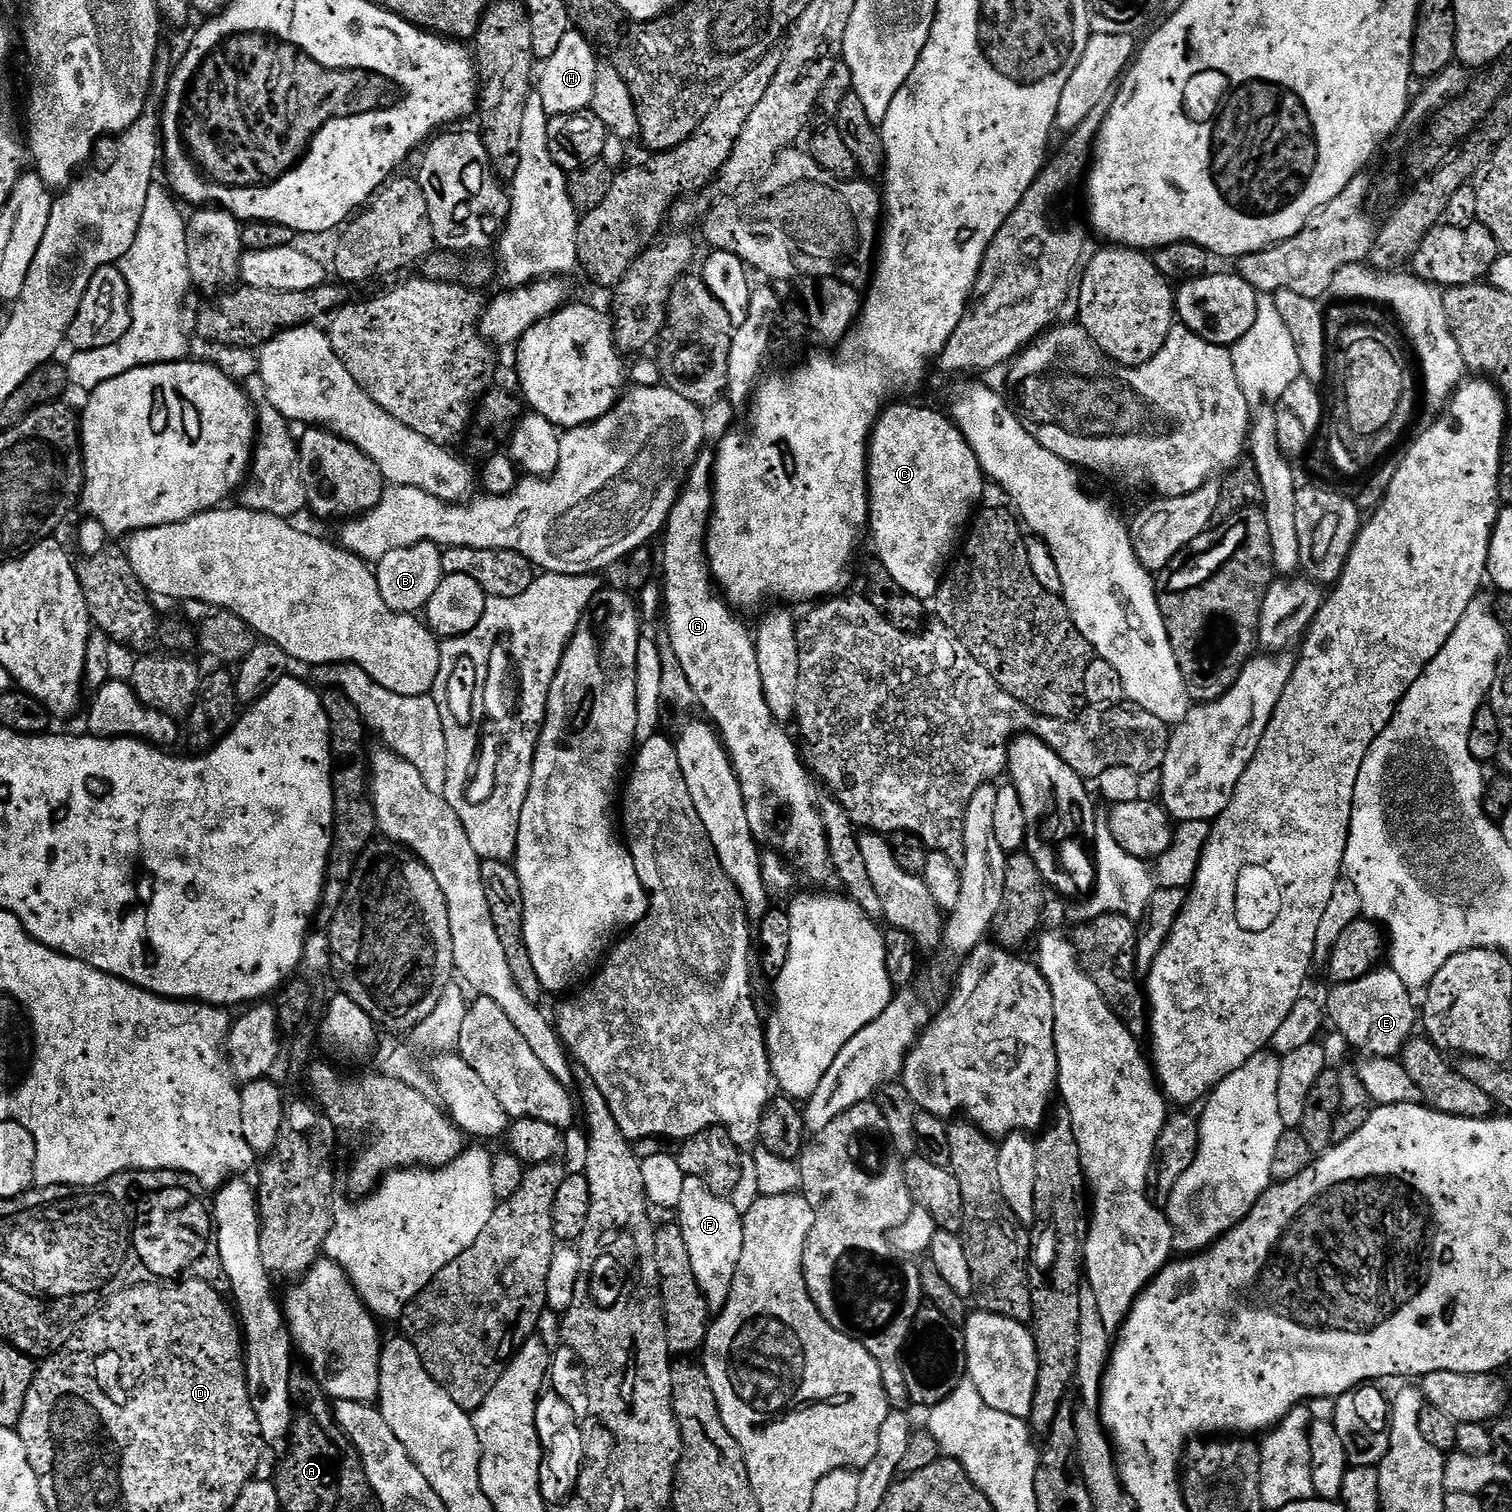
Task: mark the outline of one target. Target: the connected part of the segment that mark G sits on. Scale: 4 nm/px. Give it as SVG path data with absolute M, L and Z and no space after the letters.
M701 454L696 457L696 463L693 464L691 472L688 474L686 483L681 487L680 495L677 496L674 506L668 515L668 521L664 524L662 533L662 541L664 540L664 604L668 607L668 640L667 647L674 650L674 654L678 658L678 662L682 666L682 674L686 674L686 682L690 682L690 690L696 695L696 704L704 707L703 715L714 725L719 737L724 741L724 747L728 750L728 757L732 759L732 766L736 770L736 777L740 779L742 786L742 798L746 802L746 814L750 818L750 830L756 835L757 841L764 842L768 836L768 788L772 791L772 796L776 800L784 803L784 808L789 812L788 825L784 828L784 833L780 836L779 847L782 849L783 855L788 858L796 856L796 864L794 860L794 868L801 877L805 876L808 880L813 880L816 884L833 884L837 883L836 871L832 869L832 859L828 853L828 843L826 842L826 830L822 826L822 818L818 807L817 797L812 797L812 780L809 769L806 767L805 761L802 759L801 753L798 751L798 744L795 739L784 733L785 725L774 719L770 714L770 706L766 706L766 694L762 694L762 674L758 674L758 658L756 657L756 642L750 628L747 628L742 621L739 620L737 613L731 604L724 599L723 595L718 591L717 585L714 583L710 575L710 565L706 555L706 537L708 535L708 519L712 516L712 469L714 460L711 455Z

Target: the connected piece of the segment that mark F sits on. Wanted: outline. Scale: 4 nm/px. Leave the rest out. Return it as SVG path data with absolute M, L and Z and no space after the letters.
M689 1176L682 1182L678 1215L682 1238L686 1238L686 1250L690 1250L694 1278L698 1278L698 1286L708 1300L709 1313L718 1314L730 1298L730 1286L734 1286L734 1274L742 1259L744 1218L734 1210L731 1199L716 1196L706 1187L706 1182L698 1182L698 1178Z

